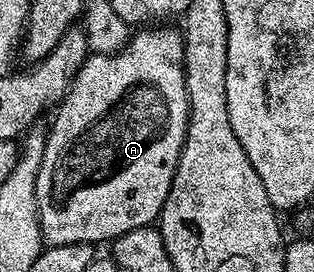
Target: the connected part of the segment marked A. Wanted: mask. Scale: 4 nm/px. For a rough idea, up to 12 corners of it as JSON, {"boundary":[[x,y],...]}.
{"boundary":[[183,35],[91,53],[37,175],[48,246],[158,218],[187,134]]}

